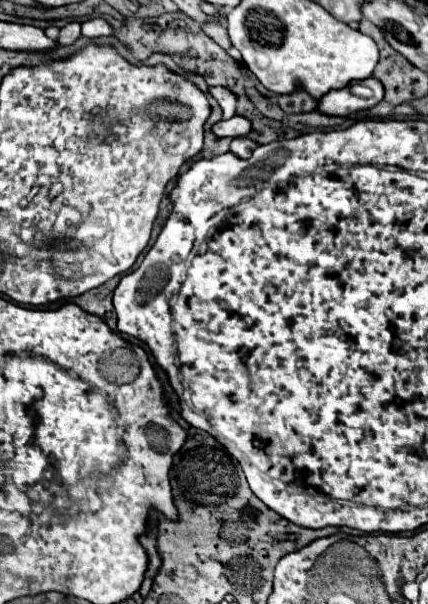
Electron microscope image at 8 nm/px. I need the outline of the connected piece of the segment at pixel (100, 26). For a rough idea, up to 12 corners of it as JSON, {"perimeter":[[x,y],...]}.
{"perimeter":[[100,17],[82,23],[82,35],[112,35],[112,25]]}

